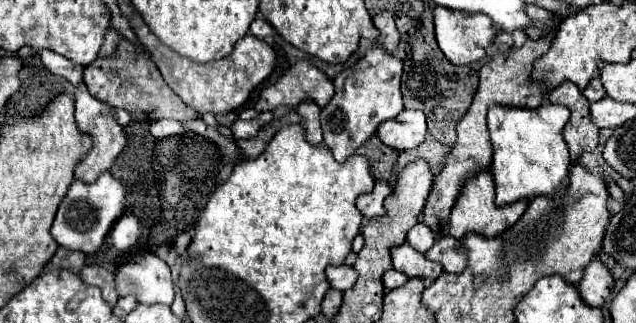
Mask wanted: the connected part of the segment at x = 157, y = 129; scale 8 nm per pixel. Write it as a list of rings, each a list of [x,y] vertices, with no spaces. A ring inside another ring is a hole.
[[[159,119],[159,121],[151,123],[153,137],[171,137],[171,135],[177,135],[183,131],[185,131],[183,125],[179,121],[173,121],[173,119]]]

